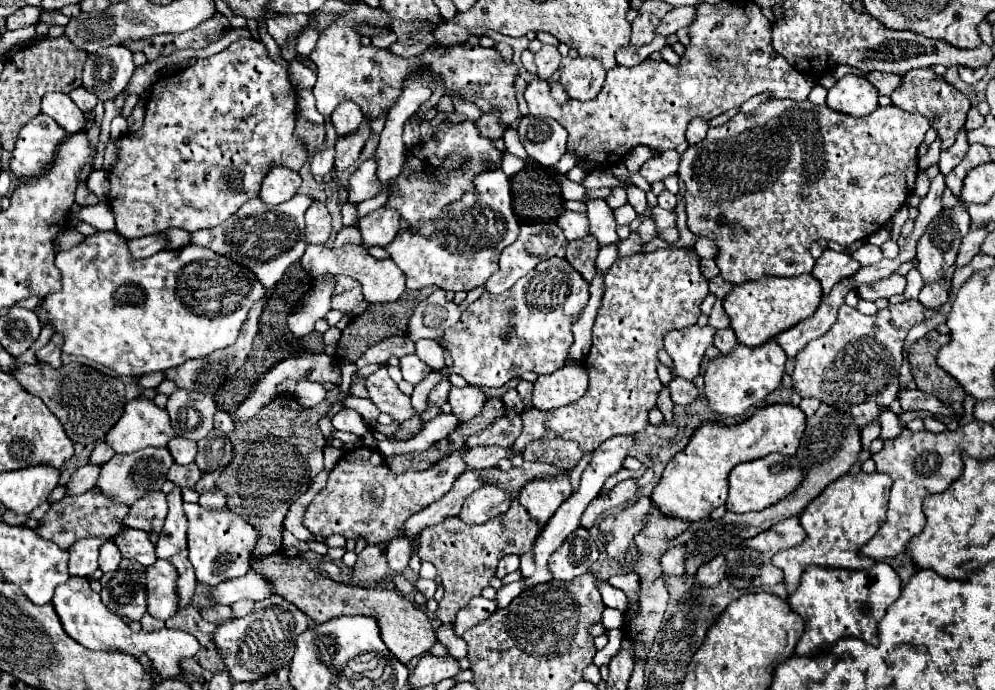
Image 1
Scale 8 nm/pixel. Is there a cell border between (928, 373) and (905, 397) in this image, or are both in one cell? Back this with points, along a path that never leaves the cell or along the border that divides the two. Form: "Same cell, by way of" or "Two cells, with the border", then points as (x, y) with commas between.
Two cells, with the border (916, 389), (921, 390), (922, 392), (926, 392), (926, 394), (935, 396), (942, 404), (945, 404), (945, 407), (952, 407), (956, 417)

